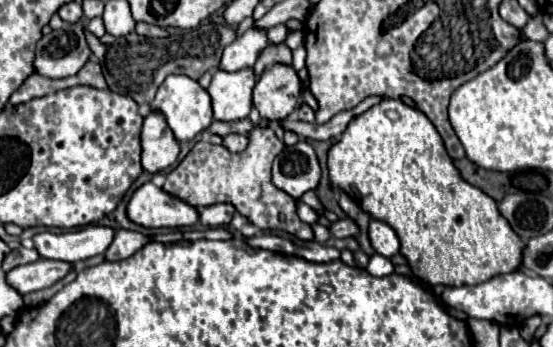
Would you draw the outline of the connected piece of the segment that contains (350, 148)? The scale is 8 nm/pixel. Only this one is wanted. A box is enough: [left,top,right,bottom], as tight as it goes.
[328,100,524,286]

